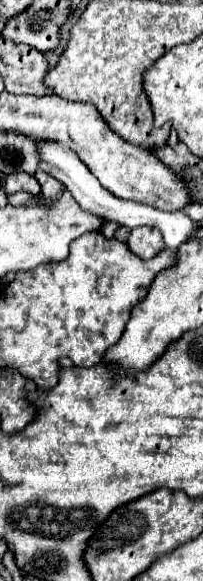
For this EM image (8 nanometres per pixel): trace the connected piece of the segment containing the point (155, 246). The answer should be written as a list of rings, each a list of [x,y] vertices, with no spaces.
[[[136,227],[128,237],[128,247],[142,259],[152,259],[164,249],[164,239],[158,229]]]

